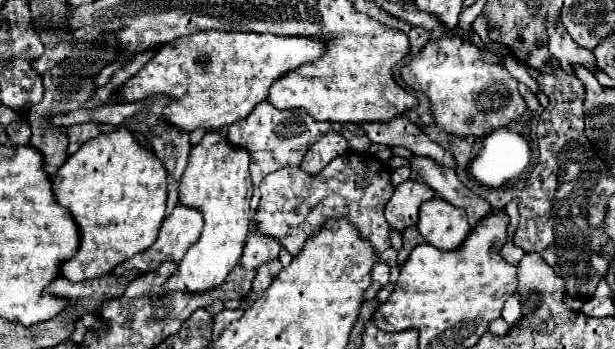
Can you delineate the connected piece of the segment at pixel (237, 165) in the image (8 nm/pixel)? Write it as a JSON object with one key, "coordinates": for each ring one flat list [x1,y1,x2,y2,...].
{"coordinates":[[208,131,202,141,192,147,186,171,180,181,180,205,202,211,204,229,200,239,190,247,176,273,158,293,160,299,174,291,206,293,220,287,242,257,242,249,250,229,250,197,252,181,248,173,250,155,244,149,234,149,218,131]]}

